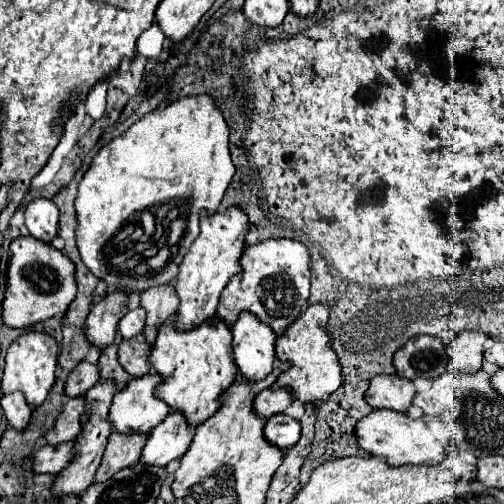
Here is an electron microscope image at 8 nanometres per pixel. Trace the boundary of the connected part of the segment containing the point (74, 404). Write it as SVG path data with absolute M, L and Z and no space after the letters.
M84 397L68 399L68 403L64 405L54 429L46 433L46 441L50 445L56 445L56 443L64 443L64 441L76 439L78 433L80 433L84 409L86 409L86 399Z

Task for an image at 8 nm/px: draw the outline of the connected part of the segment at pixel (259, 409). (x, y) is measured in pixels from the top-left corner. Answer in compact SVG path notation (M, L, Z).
M264 389L254 399L254 409L262 417L272 417L276 413L286 411L286 407L292 403L292 391L290 389Z

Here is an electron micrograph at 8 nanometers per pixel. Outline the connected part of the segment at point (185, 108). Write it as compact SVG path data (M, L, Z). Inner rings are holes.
M206 93L206 95L196 95L196 97L186 97L186 99L176 99L170 101L150 113L146 113L140 121L136 121L126 133L114 137L106 147L102 147L98 151L98 155L94 157L90 169L86 171L84 179L78 185L78 195L74 201L76 207L76 217L78 217L78 229L76 229L76 239L78 239L78 249L82 255L84 265L88 265L88 269L104 279L108 283L108 293L116 291L116 289L124 289L124 291L132 291L132 293L142 293L148 287L156 287L156 285L164 285L170 283L176 273L178 273L178 265L182 263L184 255L188 253L192 241L198 237L198 223L200 223L200 211L206 209L208 213L216 213L224 191L228 189L232 177L234 177L234 163L230 159L230 151L228 151L228 137L230 137L230 127L220 111L220 107L216 105L216 99ZM164 261L164 269L154 269Z

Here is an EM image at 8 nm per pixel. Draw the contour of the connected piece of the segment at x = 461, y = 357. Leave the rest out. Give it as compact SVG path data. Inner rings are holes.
M462 331L448 345L448 355L450 359L456 361L462 373L476 373L482 369L482 361L484 361L482 353L486 341L488 335L482 331Z

